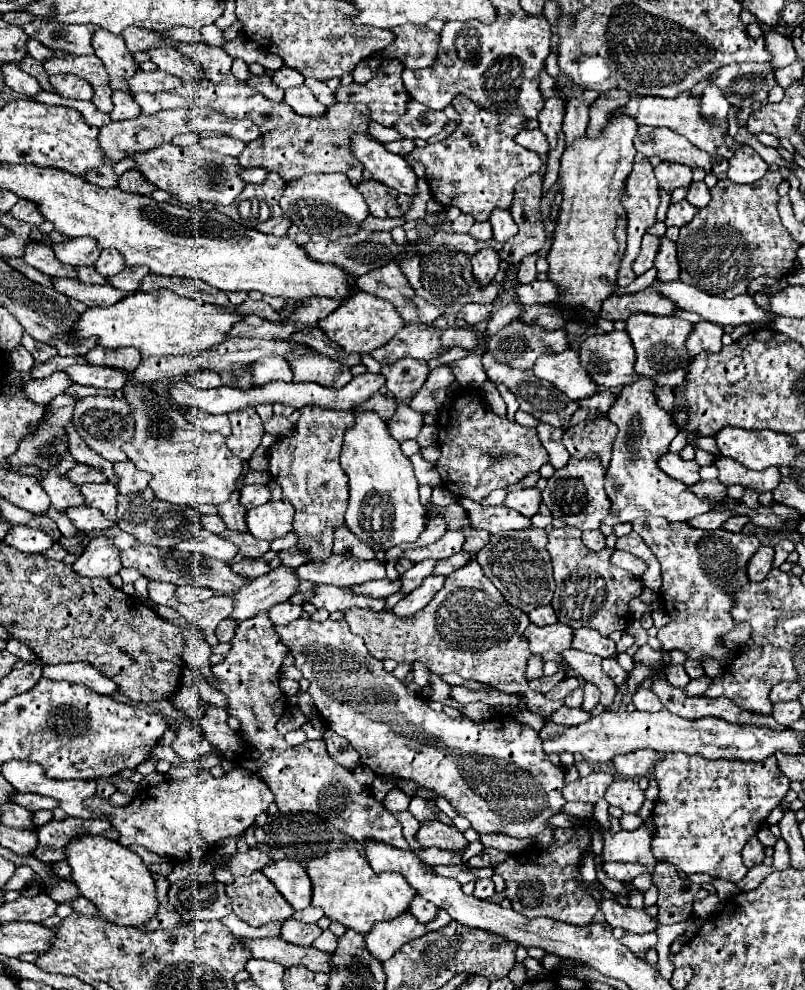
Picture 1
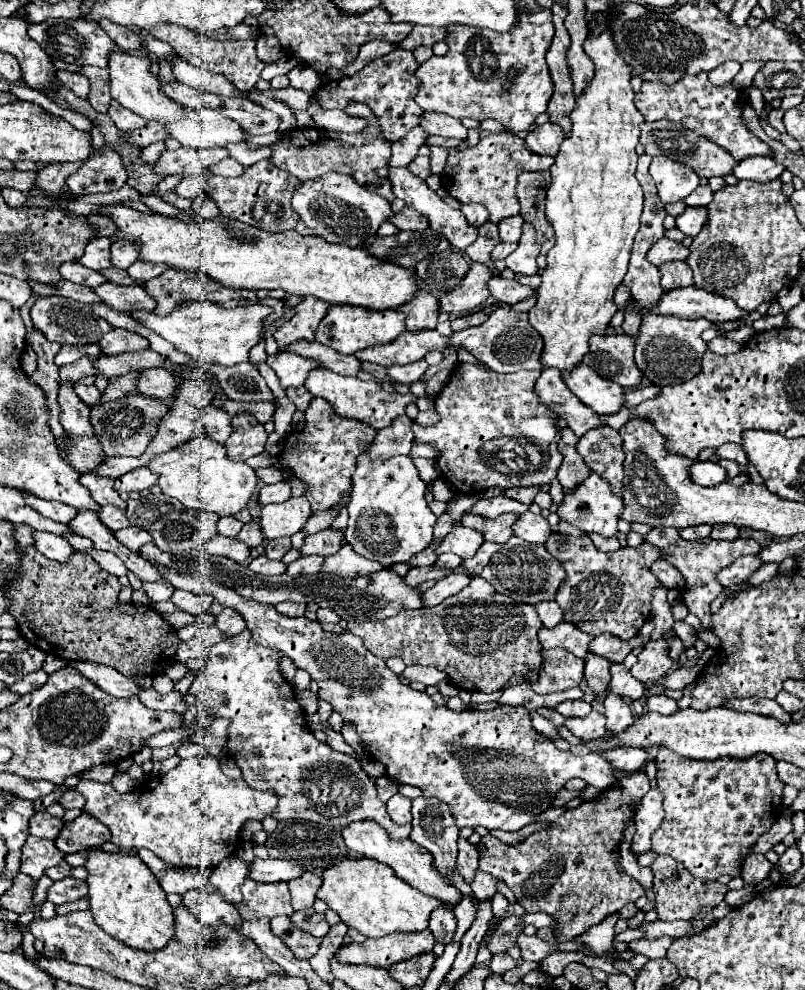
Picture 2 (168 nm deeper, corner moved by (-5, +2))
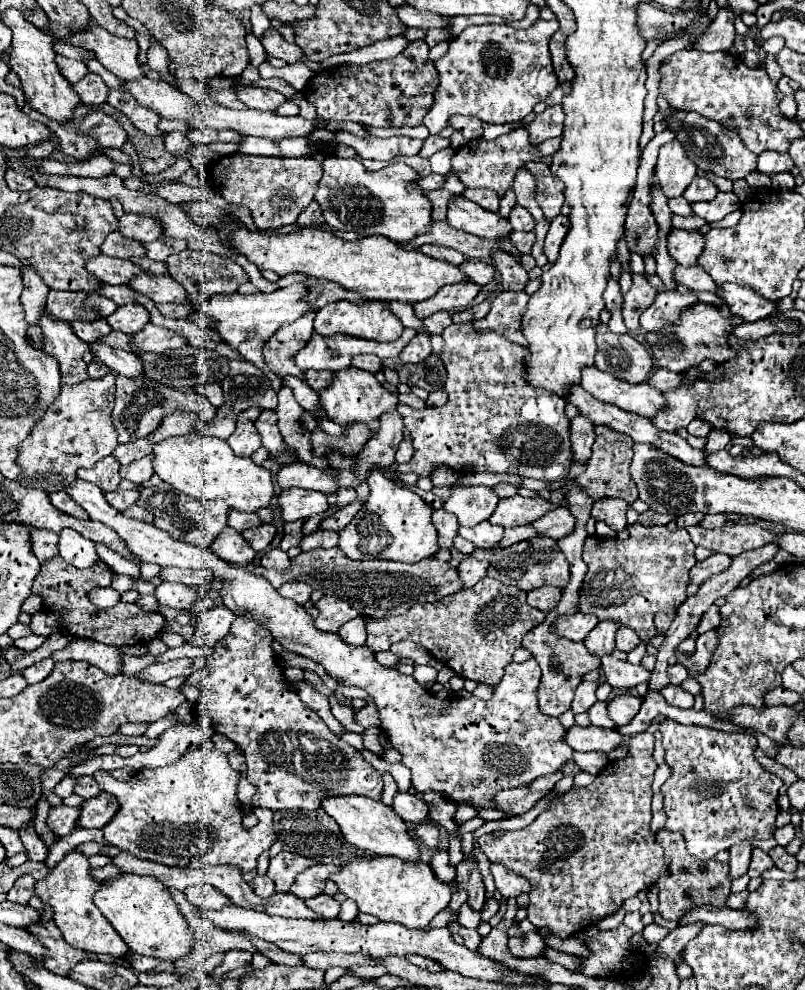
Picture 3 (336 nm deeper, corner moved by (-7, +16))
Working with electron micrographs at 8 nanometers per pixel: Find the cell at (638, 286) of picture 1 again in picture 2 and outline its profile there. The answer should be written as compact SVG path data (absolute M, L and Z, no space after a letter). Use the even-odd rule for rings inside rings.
M623 283L620 284L614 294L614 301L619 310L623 309L627 301L631 298L630 289L625 286Z

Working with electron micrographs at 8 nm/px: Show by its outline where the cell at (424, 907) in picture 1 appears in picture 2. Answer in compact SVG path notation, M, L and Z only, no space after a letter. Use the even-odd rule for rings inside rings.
M446 906L438 908L432 912L430 916L430 926L428 926L436 938L436 942L442 944L450 944L454 942L454 932L456 932L456 916L452 914L452 910L448 910Z

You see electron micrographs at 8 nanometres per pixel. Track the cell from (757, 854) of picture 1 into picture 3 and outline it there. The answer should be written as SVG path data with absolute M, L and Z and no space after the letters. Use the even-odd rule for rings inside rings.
M754 848L752 850L752 862L750 862L750 868L748 868L748 876L750 878L756 878L756 876L760 876L764 870L768 870L772 866L774 866L772 858L764 850Z

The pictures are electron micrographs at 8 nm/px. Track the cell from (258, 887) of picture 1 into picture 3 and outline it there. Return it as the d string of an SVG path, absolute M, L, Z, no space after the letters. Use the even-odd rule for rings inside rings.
M258 874L258 876L250 882L250 886L252 886L252 890L254 890L258 896L262 896L262 898L268 898L268 896L276 894L274 882L272 882L268 876L260 876L260 874Z

